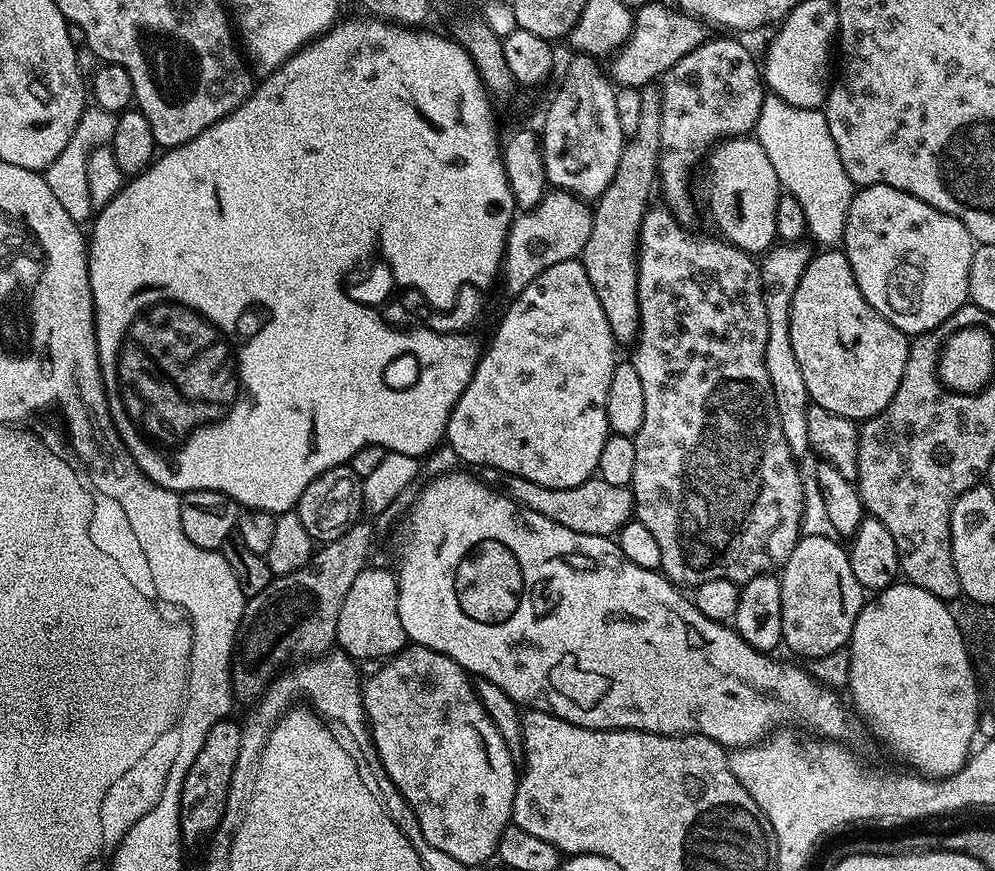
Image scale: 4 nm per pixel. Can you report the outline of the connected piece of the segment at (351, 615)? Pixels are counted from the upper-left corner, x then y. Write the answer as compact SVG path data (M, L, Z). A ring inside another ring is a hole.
M364 567L358 574L358 578L354 578L350 590L346 590L346 598L338 614L336 644L339 651L345 652L357 662L363 662L363 660L383 662L403 653L404 644L406 645L402 622L398 618L398 592L395 577L389 569L387 572L384 568L372 567Z

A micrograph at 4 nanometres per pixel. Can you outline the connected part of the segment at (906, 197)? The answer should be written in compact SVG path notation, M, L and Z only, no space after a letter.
M869 184L861 187L853 195L848 217L846 218L846 226L844 227L842 251L848 255L848 261L854 270L856 285L858 286L858 290L862 290L866 302L870 302L870 306L875 312L882 314L882 318L889 320L898 331L907 334L909 337L918 336L922 332L934 330L942 322L946 322L946 318L950 318L960 307L969 303L968 279L970 278L970 262L972 261L972 253L974 251L974 241L971 234L966 230L966 226L962 226L962 222L958 222L958 218L954 218L950 214L946 214L942 210L938 210L934 206L930 206L910 194L906 194L894 186Z

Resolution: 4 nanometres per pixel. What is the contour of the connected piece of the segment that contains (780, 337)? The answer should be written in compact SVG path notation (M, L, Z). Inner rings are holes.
M777 243L775 246L763 253L759 261L760 289L762 290L762 302L766 308L766 378L770 380L772 393L774 394L774 406L778 410L778 422L782 422L782 434L786 434L788 449L793 457L800 458L803 452L809 451L808 435L806 434L806 414L810 407L806 382L802 379L802 372L798 370L798 360L794 358L794 346L790 346L790 306L794 298L794 290L798 290L798 282L811 262L814 255L813 249L807 248L807 243L785 244Z

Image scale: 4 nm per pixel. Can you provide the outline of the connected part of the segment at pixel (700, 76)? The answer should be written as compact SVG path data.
M705 39L686 58L682 58L662 77L660 93L660 154L658 159L658 192L664 195L663 203L679 223L691 225L696 208L688 201L688 171L709 155L710 149L720 141L734 136L747 136L755 129L758 114L762 114L762 102L766 85L762 79L758 60L748 53L744 44L736 40Z

